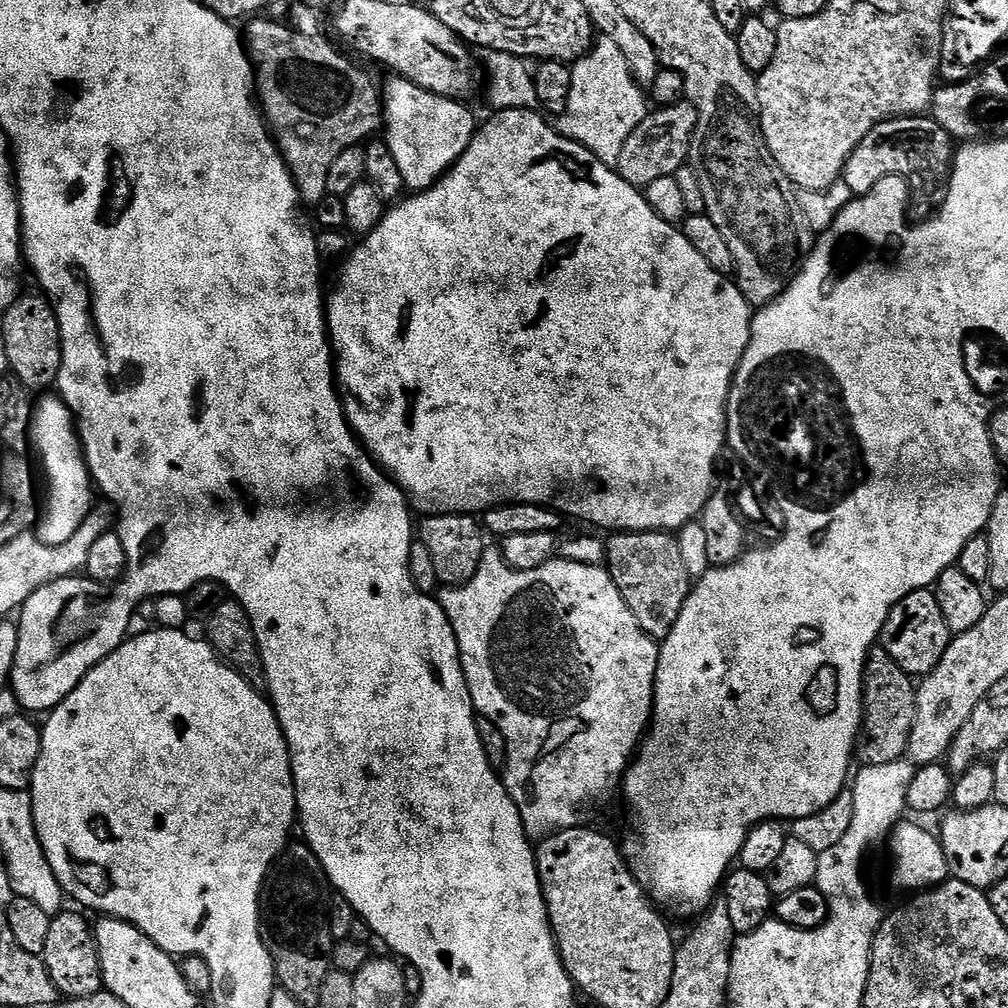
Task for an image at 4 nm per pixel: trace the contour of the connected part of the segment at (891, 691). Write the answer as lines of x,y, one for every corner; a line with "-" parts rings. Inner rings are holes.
877,646
868,653
868,664
864,667
864,720
854,753
861,765
886,766
886,762
905,759
910,730
914,730
916,690
913,677
890,658
884,647

